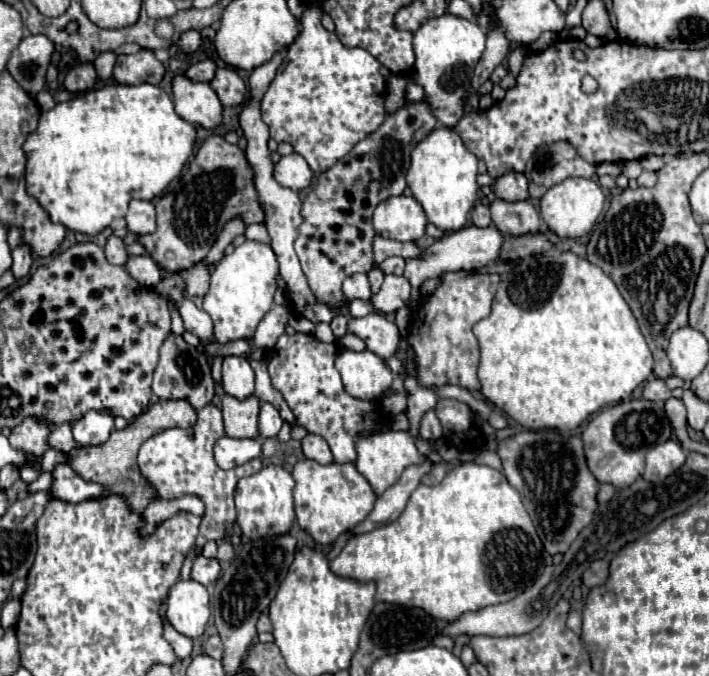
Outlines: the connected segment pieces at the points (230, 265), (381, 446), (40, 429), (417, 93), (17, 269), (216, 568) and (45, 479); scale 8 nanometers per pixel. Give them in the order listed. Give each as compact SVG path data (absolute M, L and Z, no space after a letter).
M244 241L230 255L224 255L212 273L210 289L204 295L204 311L214 321L214 337L220 343L252 339L258 323L274 305L278 277L278 259L270 245L258 241Z
M386 431L386 433L378 433L378 435L370 435L370 437L362 437L356 443L356 469L366 477L366 481L370 483L370 487L374 489L376 495L382 495L388 487L392 487L400 473L412 465L412 463L420 463L424 457L418 453L412 437L408 435L408 431Z
M26 417L20 425L16 425L10 433L10 445L22 451L28 457L42 459L44 453L50 449L48 435L52 433L52 423L46 419Z
M410 79L408 87L406 87L406 97L408 97L408 101L420 101L420 99L424 99L424 87Z
M20 245L16 251L12 251L12 259L14 259L14 263L12 263L10 271L14 273L14 277L16 277L16 279L26 277L28 271L30 271L30 265L32 265L30 249L28 249L26 245Z
M198 555L192 565L192 579L202 583L204 587L214 583L220 575L220 563L218 559L206 559L204 555Z
M42 473L36 481L30 483L30 491L42 491L42 489L50 489L52 487L52 473Z

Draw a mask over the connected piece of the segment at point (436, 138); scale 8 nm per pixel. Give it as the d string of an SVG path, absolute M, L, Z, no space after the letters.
M438 127L428 133L414 149L412 163L406 173L406 183L412 189L414 197L426 211L430 223L440 227L442 231L458 231L464 227L470 209L478 197L478 159L470 153L460 139L460 135L452 127Z

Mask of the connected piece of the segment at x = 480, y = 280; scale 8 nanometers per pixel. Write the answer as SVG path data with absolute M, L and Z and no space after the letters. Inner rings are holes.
M452 271L440 275L440 285L424 301L422 309L412 309L412 321L408 327L408 345L414 353L416 381L420 387L432 389L442 385L460 385L468 391L478 391L478 341L472 333L472 325L490 315L490 305L496 295L500 275Z

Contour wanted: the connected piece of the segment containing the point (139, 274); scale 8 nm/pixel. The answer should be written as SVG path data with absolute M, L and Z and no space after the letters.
M130 257L126 269L144 287L154 287L160 281L160 267L150 257Z

